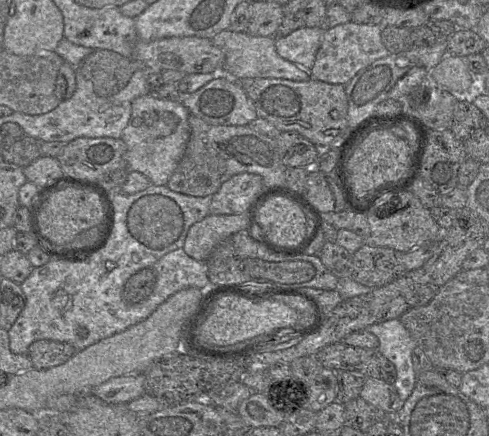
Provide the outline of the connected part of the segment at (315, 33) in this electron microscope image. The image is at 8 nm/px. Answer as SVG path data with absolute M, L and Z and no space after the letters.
M303 26L286 36L274 36L276 51L282 58L309 71L315 62L325 30Z

